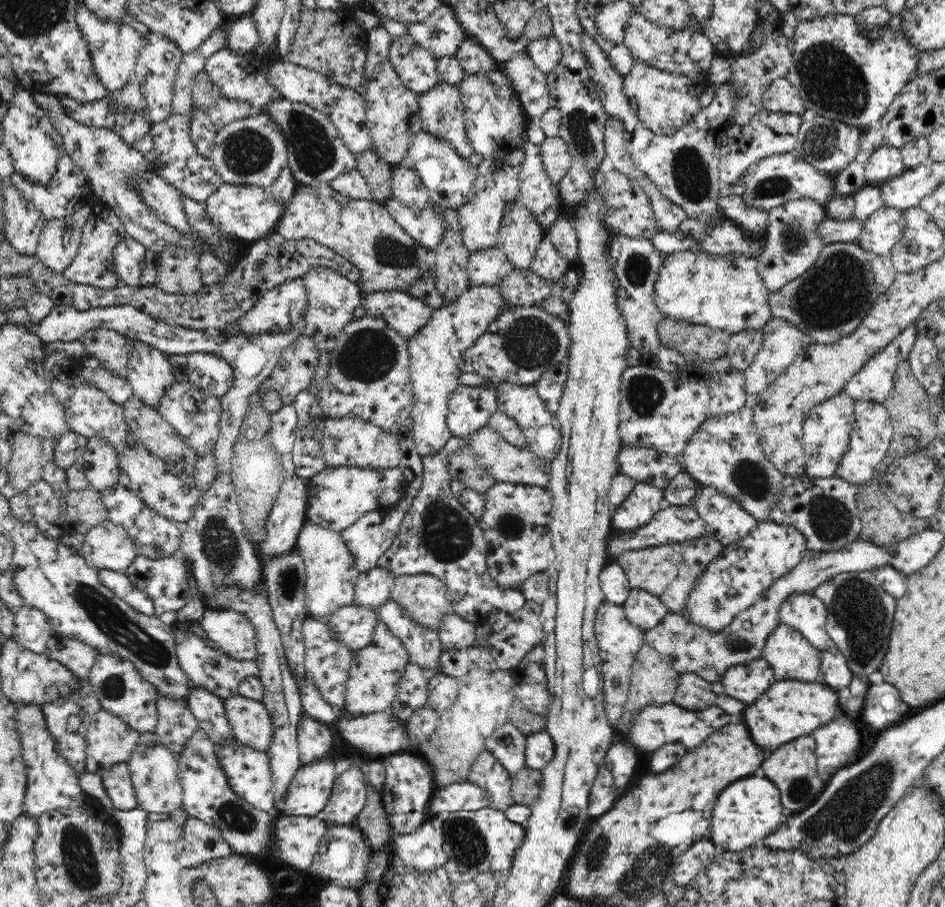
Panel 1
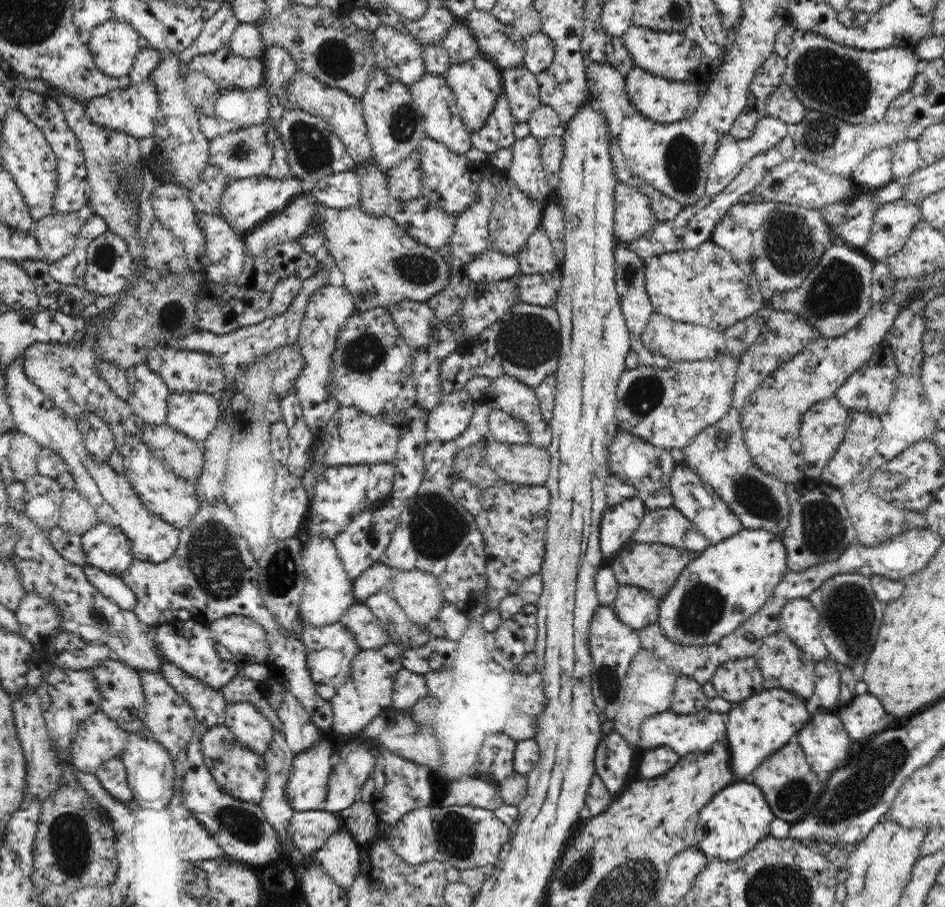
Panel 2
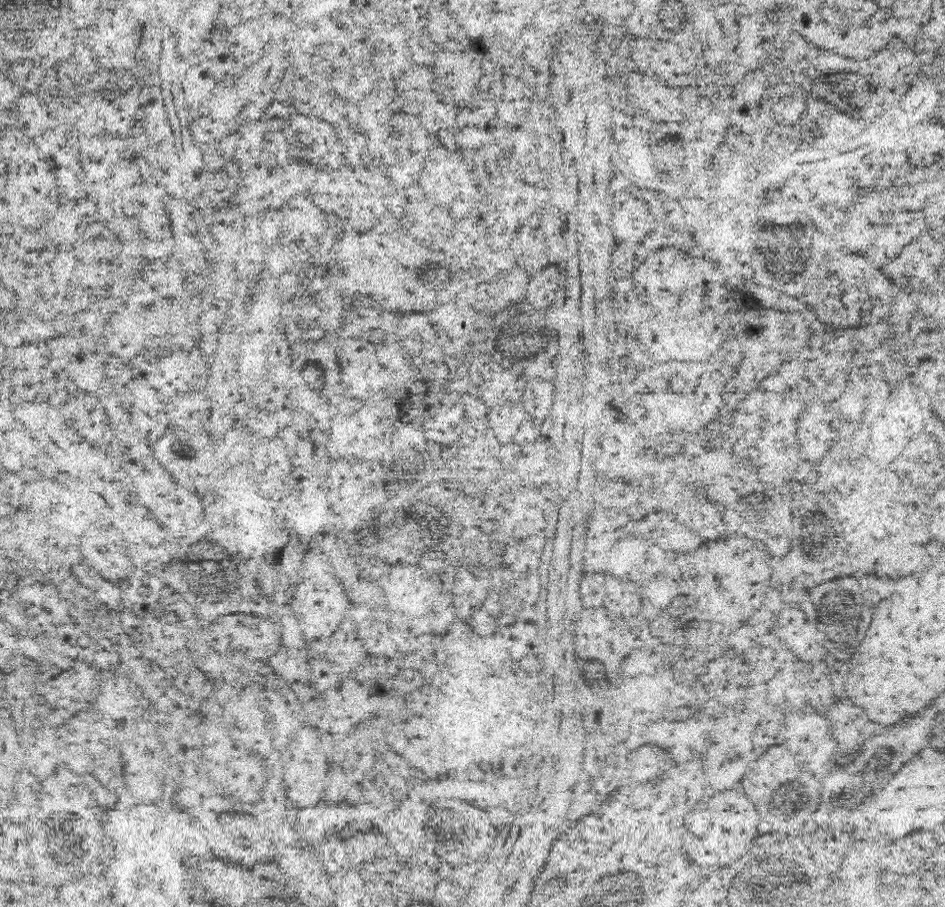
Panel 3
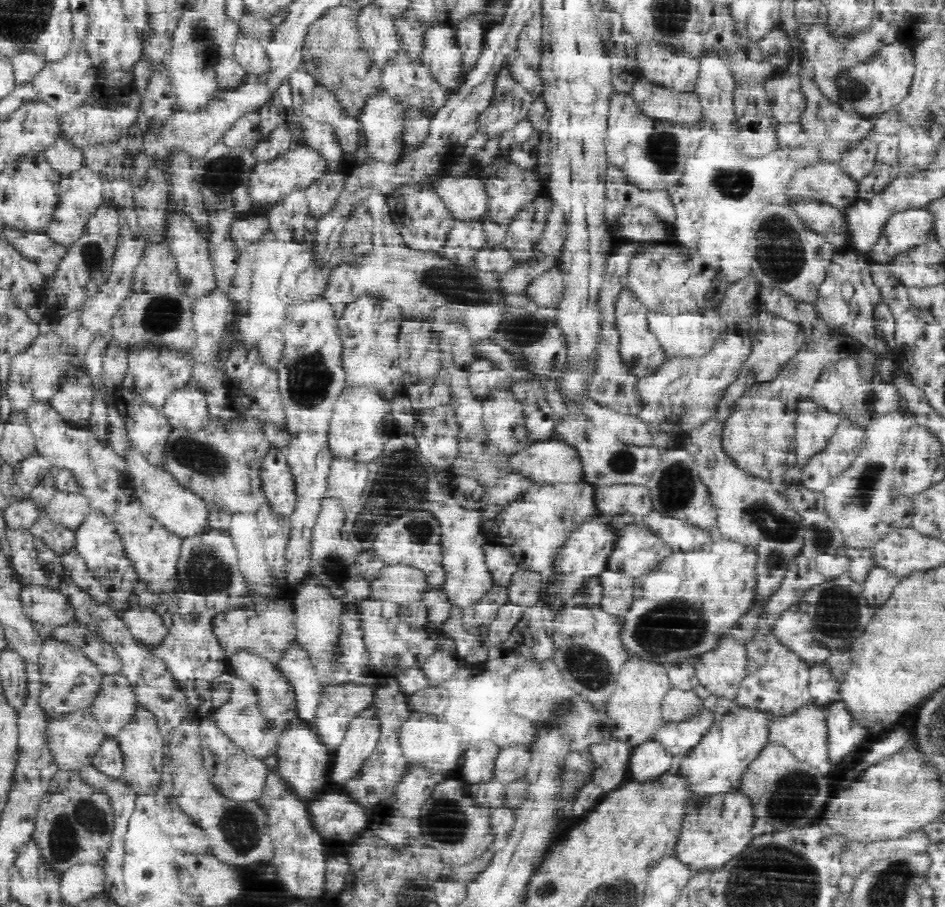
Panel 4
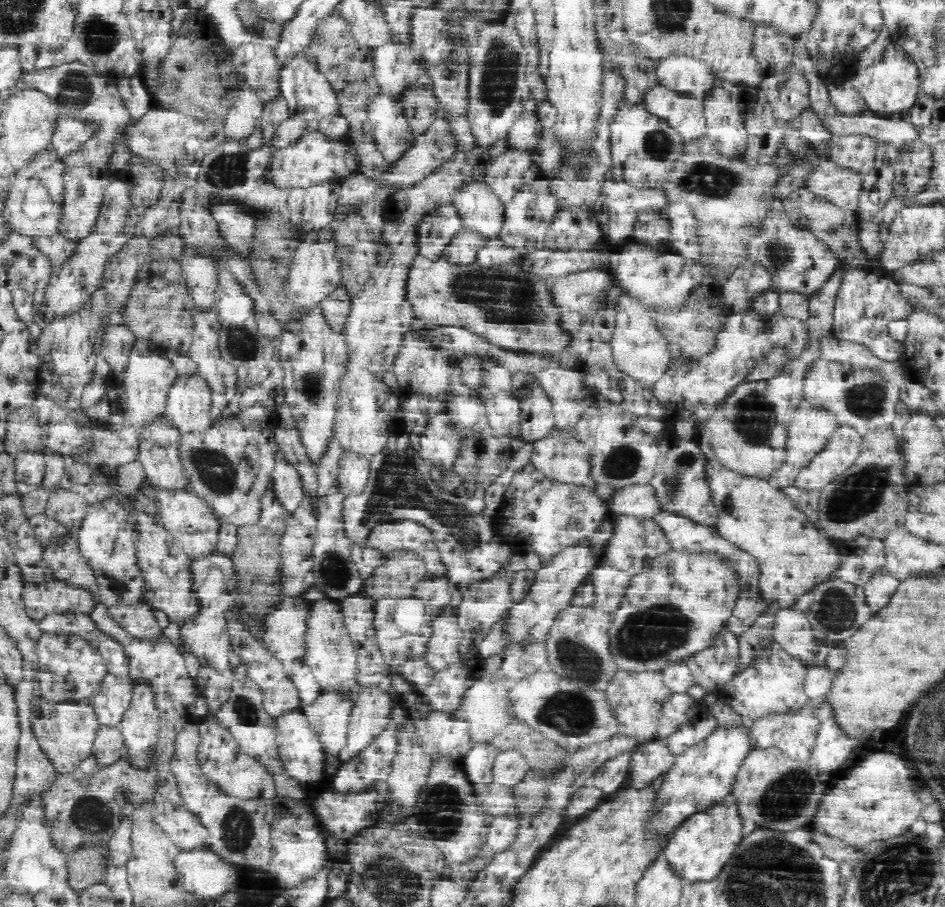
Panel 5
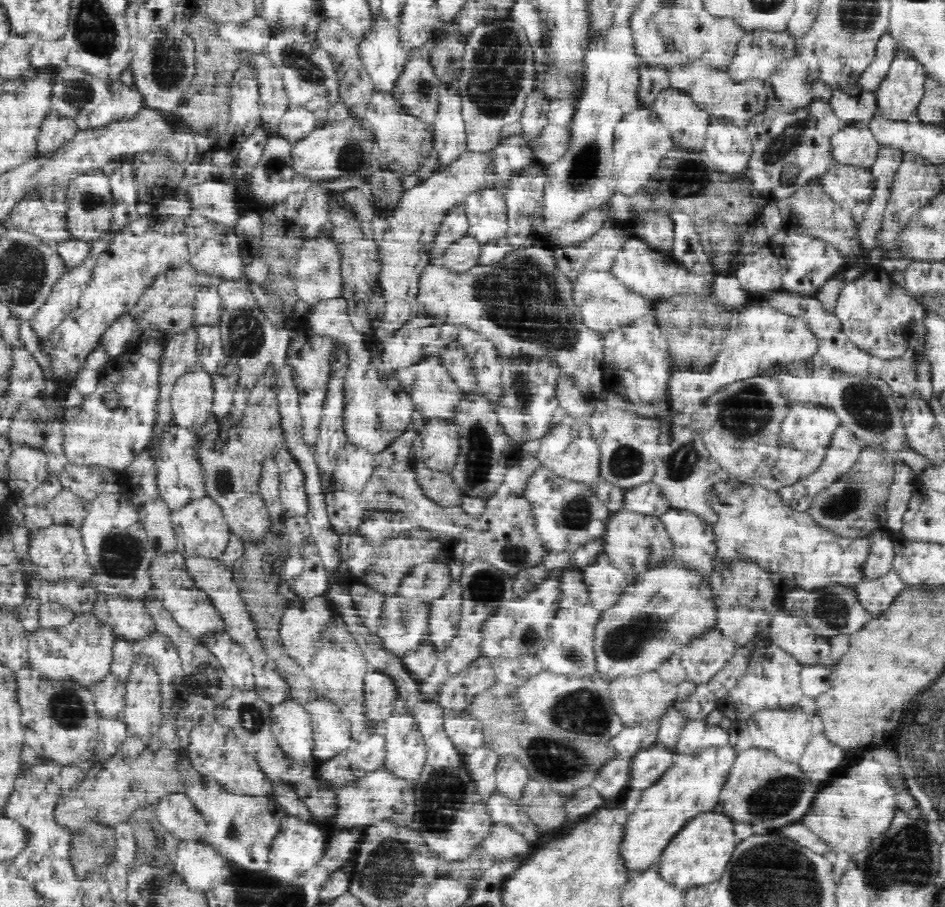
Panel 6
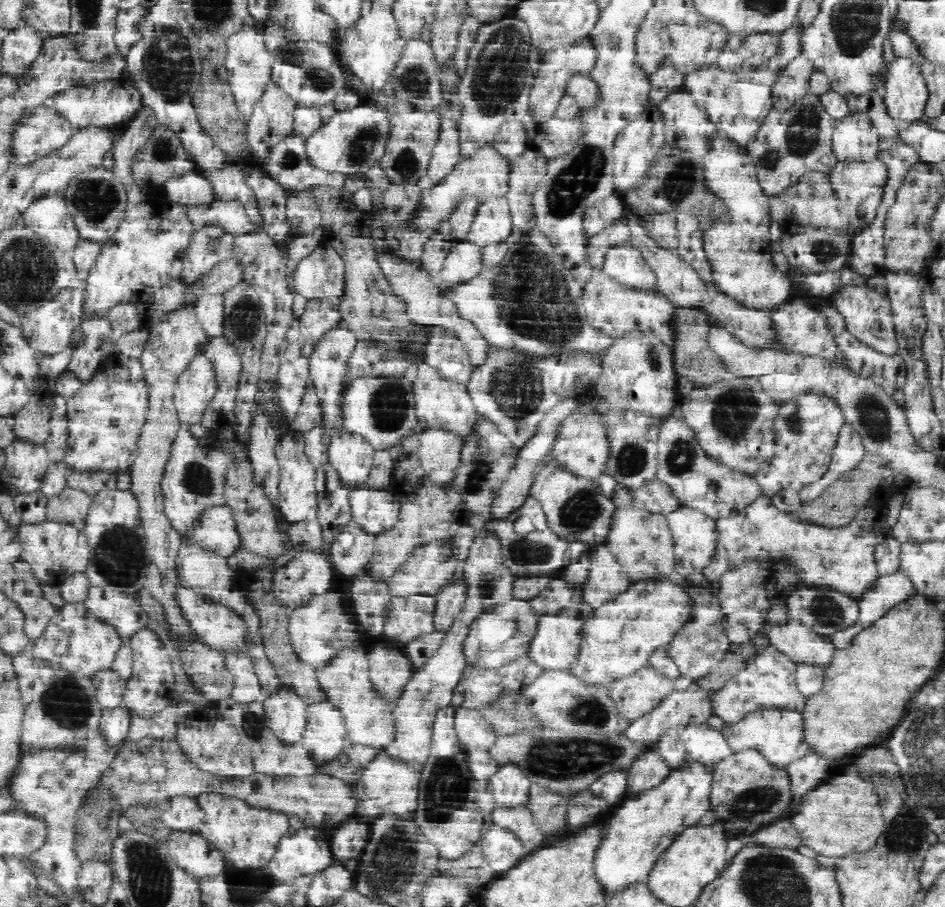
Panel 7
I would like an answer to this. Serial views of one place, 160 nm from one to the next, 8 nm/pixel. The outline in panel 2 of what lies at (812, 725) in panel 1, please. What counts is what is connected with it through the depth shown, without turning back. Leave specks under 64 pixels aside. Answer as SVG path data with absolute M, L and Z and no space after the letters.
M782 689L763 690L750 698L746 697L744 701L734 703L727 713L724 738L730 753L728 763L734 783L749 780L752 772L771 753L791 743L801 726L808 723L813 711L816 710L813 701L805 703L796 695Z

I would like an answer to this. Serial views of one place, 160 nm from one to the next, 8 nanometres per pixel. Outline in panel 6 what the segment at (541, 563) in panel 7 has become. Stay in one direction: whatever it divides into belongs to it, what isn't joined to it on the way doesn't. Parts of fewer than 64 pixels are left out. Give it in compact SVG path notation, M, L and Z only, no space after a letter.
M413 426L409 428L408 432L404 432L402 436L395 438L388 448L375 455L375 468L371 479L362 492L354 494L352 492L336 490L333 482L328 484L328 478L322 474L322 470L318 466L318 472L320 472L320 478L322 478L322 491L326 500L326 512L328 512L334 532L338 535L359 534L360 524L364 522L364 518L367 515L372 515L373 513L390 513L392 515L402 515L404 518L406 516L414 516L418 526L428 530L429 534L424 535L437 540L441 544L441 548L448 556L448 560L459 560L463 567L472 564L474 560L480 560L492 565L496 572L502 572L507 576L514 576L522 569L538 566L541 556L548 552L548 550L543 548L543 543L537 536L535 520L532 516L532 511L529 510L528 502L521 498L527 478L541 466L537 457L523 457L516 464L509 465L498 490L492 495L490 500L486 501L487 505L484 514L482 516L470 516L460 506L443 506L442 503L434 502L432 498L428 498L424 494L418 475L414 471L415 461L410 452L412 450L412 438L414 438L416 432L412 430Z

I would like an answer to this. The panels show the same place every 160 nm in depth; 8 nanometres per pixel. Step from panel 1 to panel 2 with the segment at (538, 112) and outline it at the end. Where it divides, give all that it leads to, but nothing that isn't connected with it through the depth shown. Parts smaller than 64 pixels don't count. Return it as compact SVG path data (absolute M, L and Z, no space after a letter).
M524 64L517 67L503 67L500 71L502 89L508 99L510 113L520 127L526 123L538 106L543 105L540 100L538 81L535 74Z

